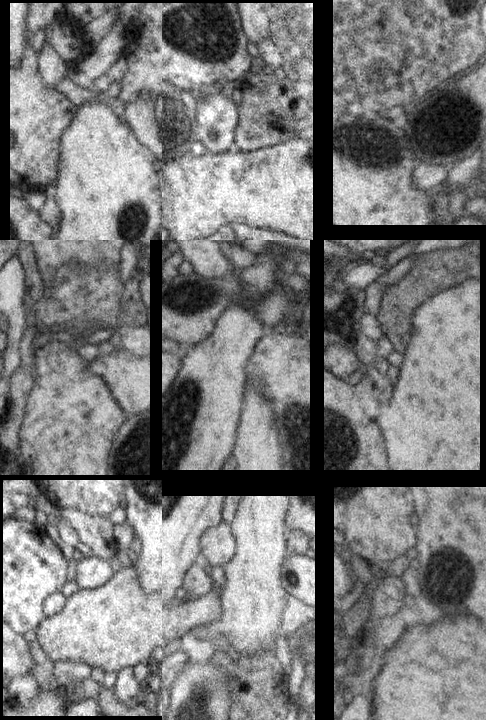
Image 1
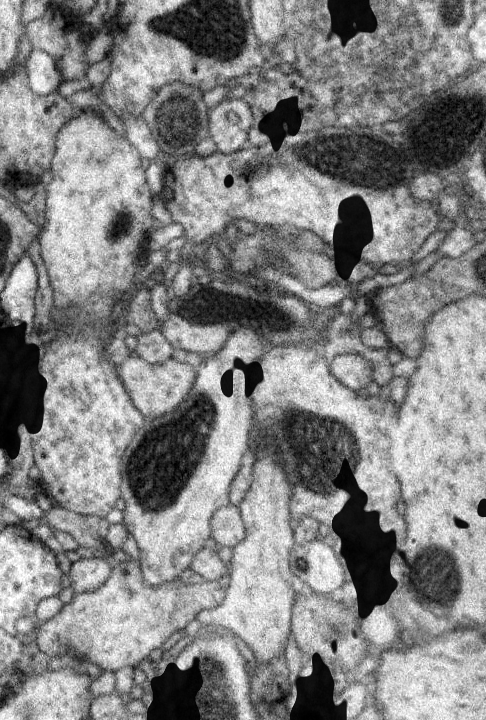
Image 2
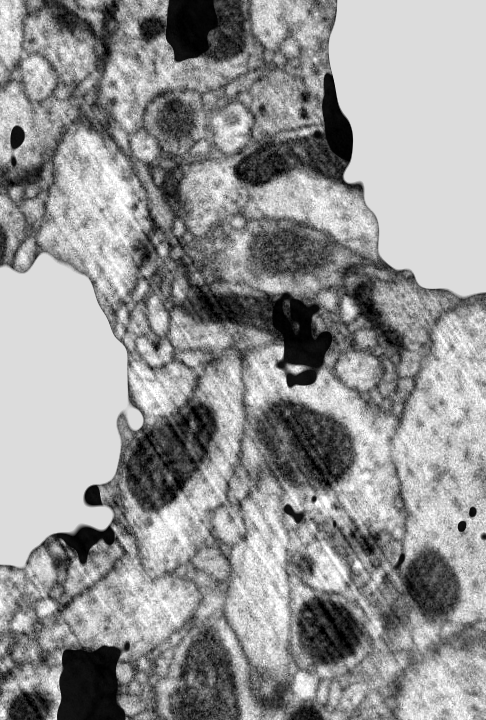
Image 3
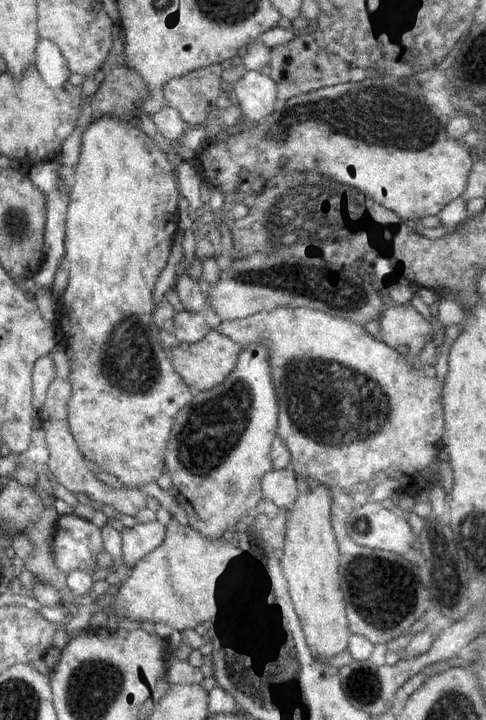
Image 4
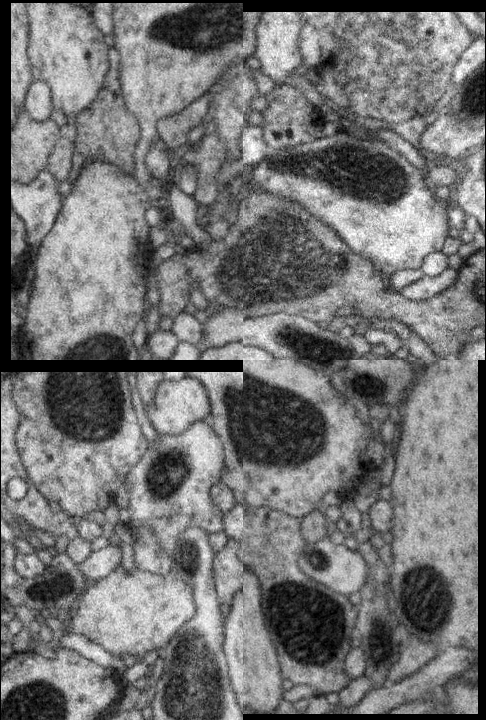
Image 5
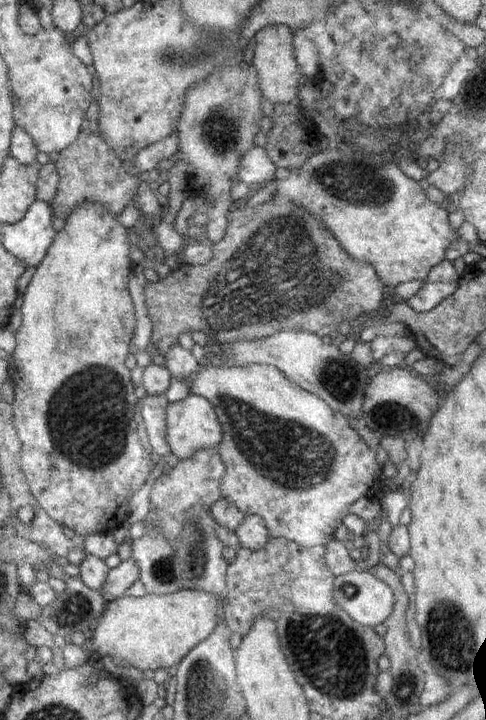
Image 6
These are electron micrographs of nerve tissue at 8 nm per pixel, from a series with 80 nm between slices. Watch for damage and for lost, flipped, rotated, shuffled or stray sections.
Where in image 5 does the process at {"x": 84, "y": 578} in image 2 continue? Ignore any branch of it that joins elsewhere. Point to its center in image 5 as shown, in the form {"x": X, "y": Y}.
{"x": 100, "y": 565}

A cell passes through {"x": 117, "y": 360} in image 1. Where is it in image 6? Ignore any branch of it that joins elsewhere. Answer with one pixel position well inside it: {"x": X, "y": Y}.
{"x": 193, "y": 424}

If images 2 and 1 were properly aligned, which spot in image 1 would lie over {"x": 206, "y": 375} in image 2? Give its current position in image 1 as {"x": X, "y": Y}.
{"x": 192, "y": 365}

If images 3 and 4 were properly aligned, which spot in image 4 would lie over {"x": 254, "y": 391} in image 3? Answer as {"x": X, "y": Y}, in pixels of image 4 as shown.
{"x": 294, "y": 356}

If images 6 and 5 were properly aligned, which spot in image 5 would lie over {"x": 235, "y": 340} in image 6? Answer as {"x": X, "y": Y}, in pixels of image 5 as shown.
{"x": 242, "y": 314}

